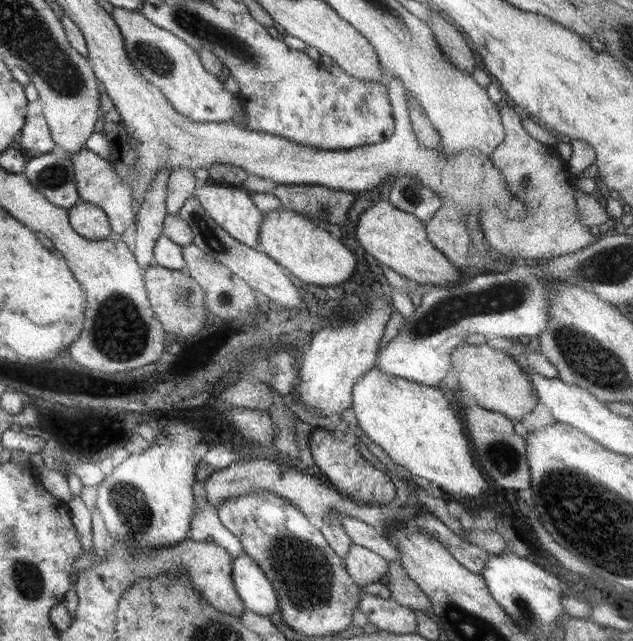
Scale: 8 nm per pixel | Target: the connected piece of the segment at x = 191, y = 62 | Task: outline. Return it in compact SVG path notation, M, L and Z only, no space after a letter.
M114 7L112 18L124 36L126 52L132 64L150 84L154 84L163 96L168 98L168 102L172 104L172 108L176 108L176 112L198 123L236 122L237 117L245 118L242 98L224 89L217 75L210 74L203 67L197 51L190 48L187 42L164 28L158 28L139 11Z

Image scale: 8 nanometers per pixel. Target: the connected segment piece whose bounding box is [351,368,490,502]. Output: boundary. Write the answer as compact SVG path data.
M374 368L356 380L351 395L351 408L358 420L358 426L366 432L367 438L382 447L382 450L398 466L404 466L408 472L412 472L420 478L436 482L438 486L446 488L450 494L462 494L462 502L466 502L466 496L470 496L470 498L478 496L488 489L490 482L484 478L482 470L478 468L470 440L464 434L463 419L452 409L450 402L439 388L418 384L404 378L396 378L396 376L384 375Z

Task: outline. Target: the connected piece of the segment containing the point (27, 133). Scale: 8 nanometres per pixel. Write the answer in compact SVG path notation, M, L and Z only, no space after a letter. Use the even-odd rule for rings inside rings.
M43 114L26 119L26 125L18 135L17 142L28 155L46 154L56 149Z

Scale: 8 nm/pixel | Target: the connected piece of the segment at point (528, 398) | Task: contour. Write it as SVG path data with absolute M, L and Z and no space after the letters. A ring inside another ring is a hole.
M464 342L451 353L451 369L456 372L458 388L469 397L476 398L478 406L497 412L510 420L519 421L524 414L532 412L538 404L538 395L531 379L525 373L520 362L516 362L508 353L494 350L486 343L472 345Z

